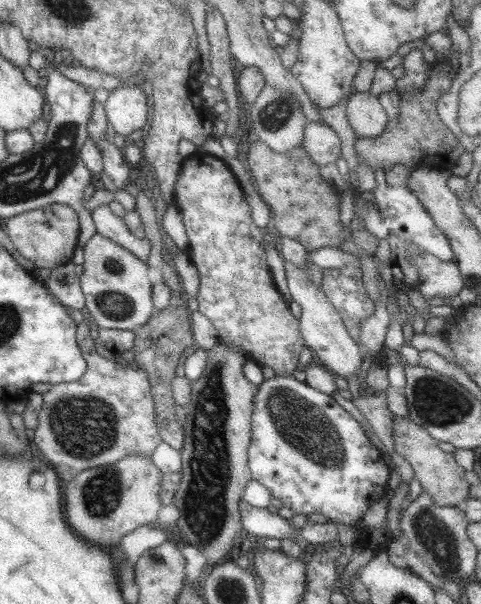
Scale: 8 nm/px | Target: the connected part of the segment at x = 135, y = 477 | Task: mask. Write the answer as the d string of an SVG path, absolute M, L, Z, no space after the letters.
M136 453L112 464L74 473L62 489L65 520L84 541L109 550L117 548L127 532L138 526L156 524L161 508L158 490L164 476L151 457Z

